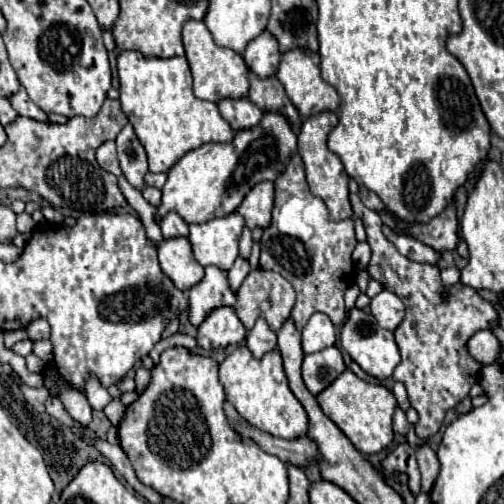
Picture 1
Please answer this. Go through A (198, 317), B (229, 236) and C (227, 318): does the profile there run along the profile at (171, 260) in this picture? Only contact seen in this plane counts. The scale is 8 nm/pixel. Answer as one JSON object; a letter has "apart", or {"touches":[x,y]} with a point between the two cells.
{"A":{"touches":[197,282]},"B":{"touches":[193,254]},"C":"apart"}

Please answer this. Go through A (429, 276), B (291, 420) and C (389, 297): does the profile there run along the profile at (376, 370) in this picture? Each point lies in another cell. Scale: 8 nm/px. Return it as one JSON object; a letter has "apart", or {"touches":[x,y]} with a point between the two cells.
{"A":{"touches":[399,355]},"B":"apart","C":{"touches":[377,322]}}

